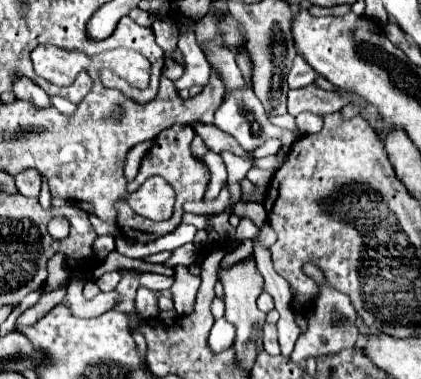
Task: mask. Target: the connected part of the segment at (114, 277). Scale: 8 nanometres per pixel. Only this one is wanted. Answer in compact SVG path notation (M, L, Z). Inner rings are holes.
M118 271L105 273L101 278L96 280L96 283L102 292L110 292L115 290L121 275Z

